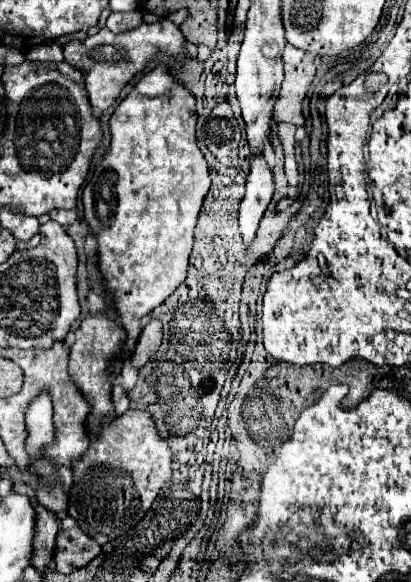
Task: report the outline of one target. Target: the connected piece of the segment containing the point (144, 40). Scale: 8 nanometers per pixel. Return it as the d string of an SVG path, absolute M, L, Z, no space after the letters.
M162 20L156 24L142 24L124 34L112 34L108 28L100 28L98 34L88 36L86 40L70 40L64 46L64 62L82 72L90 104L100 114L112 106L124 84L144 68L156 50L166 50L168 54L174 54L178 60L182 60L182 54L186 52L184 36L174 22Z

